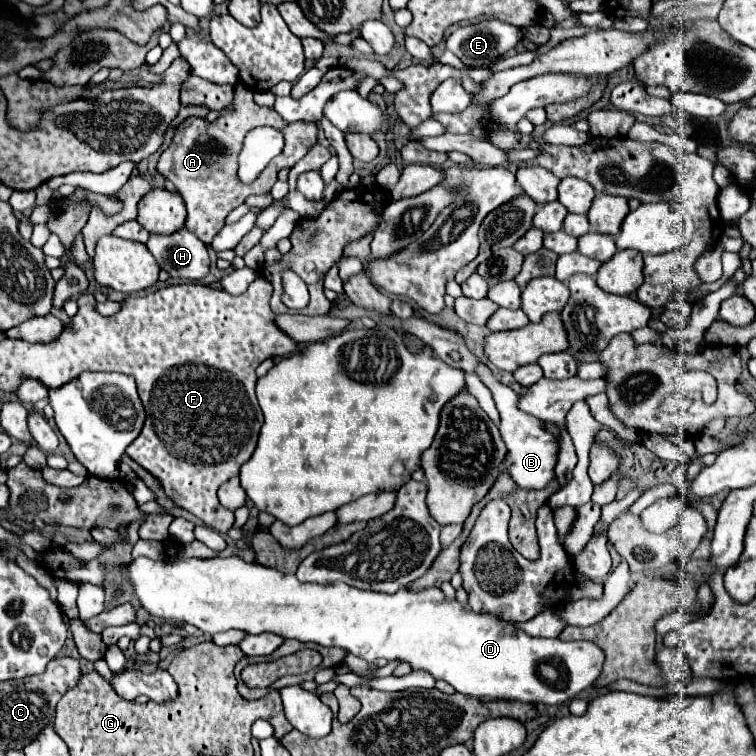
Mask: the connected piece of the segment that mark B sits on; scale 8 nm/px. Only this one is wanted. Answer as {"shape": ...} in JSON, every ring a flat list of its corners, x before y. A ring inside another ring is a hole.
{"shape":[[478,363,478,367,476,367,474,373,492,391,496,407,498,407,500,417,502,417,500,433,502,433,502,439,504,439,504,443,508,447,508,455,506,455,506,459,502,463,502,471,508,471,512,475,512,479,520,487,542,489,554,477,554,465,558,461,556,459,556,441,552,441,552,435,544,429,544,425,542,425,540,419,536,419,532,415,524,415,524,411,520,411,516,407,518,395,510,387,502,385,484,363]]}

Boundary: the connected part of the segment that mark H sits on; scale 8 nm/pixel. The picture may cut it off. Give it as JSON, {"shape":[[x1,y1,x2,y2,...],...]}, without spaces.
{"shape":[[186,227,170,235,150,235,146,247,156,257,158,267,174,279,194,281,206,277,208,273,208,249]]}

